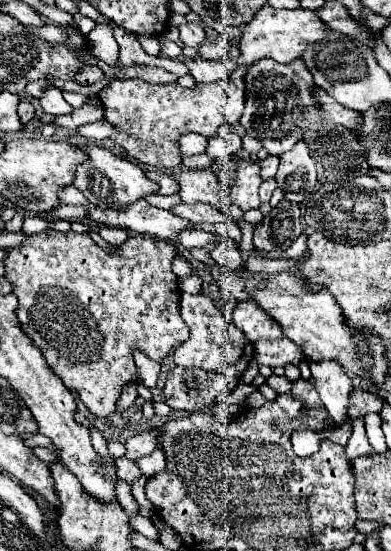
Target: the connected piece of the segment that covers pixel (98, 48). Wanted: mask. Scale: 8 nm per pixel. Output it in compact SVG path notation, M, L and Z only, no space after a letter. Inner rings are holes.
M97 25L89 35L87 35L87 45L89 51L105 61L107 65L117 65L119 63L119 45L113 39L113 29L109 25Z

